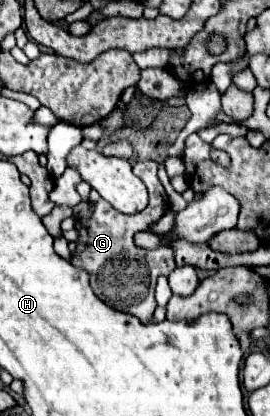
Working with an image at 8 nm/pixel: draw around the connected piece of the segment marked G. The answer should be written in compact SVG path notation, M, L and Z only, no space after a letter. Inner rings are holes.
M143 161L133 165L133 173L137 173L137 177L147 185L149 191L149 205L137 215L123 215L115 211L109 203L101 203L101 199L93 203L93 215L89 219L77 221L79 241L71 259L75 267L85 269L89 273L93 293L103 303L107 303L117 311L125 311L137 317L143 325L153 323L153 311L157 307L155 303L157 277L169 275L177 267L171 249L161 247L157 251L145 251L137 249L133 243L133 235L141 229L147 229L153 221L157 221L167 207L167 193L157 177L157 169L159 163L155 161Z

